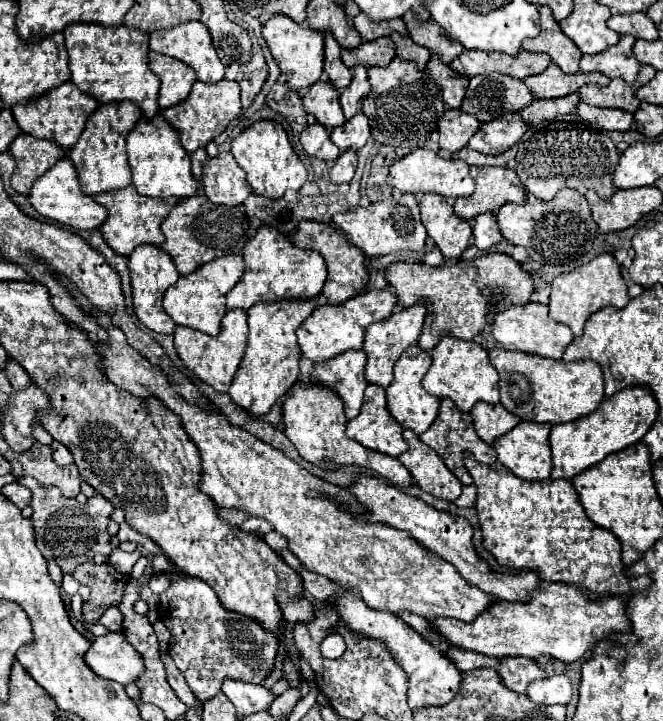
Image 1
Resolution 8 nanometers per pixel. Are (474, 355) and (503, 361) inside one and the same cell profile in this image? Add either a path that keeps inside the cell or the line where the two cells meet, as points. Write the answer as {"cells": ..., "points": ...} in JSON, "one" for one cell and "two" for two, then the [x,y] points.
{"cells":"two","points":[[488,352],[490,363],[492,363],[492,365],[496,368],[496,371],[498,371],[499,373],[499,394],[501,397],[500,404]]}

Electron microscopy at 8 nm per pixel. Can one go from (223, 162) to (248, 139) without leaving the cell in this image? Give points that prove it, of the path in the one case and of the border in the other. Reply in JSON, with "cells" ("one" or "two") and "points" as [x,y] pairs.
{"cells":"two","points":[[232,153],[234,159],[236,159],[236,163],[238,163],[238,165],[245,171],[245,178],[248,180],[249,186],[252,188],[252,194]]}

